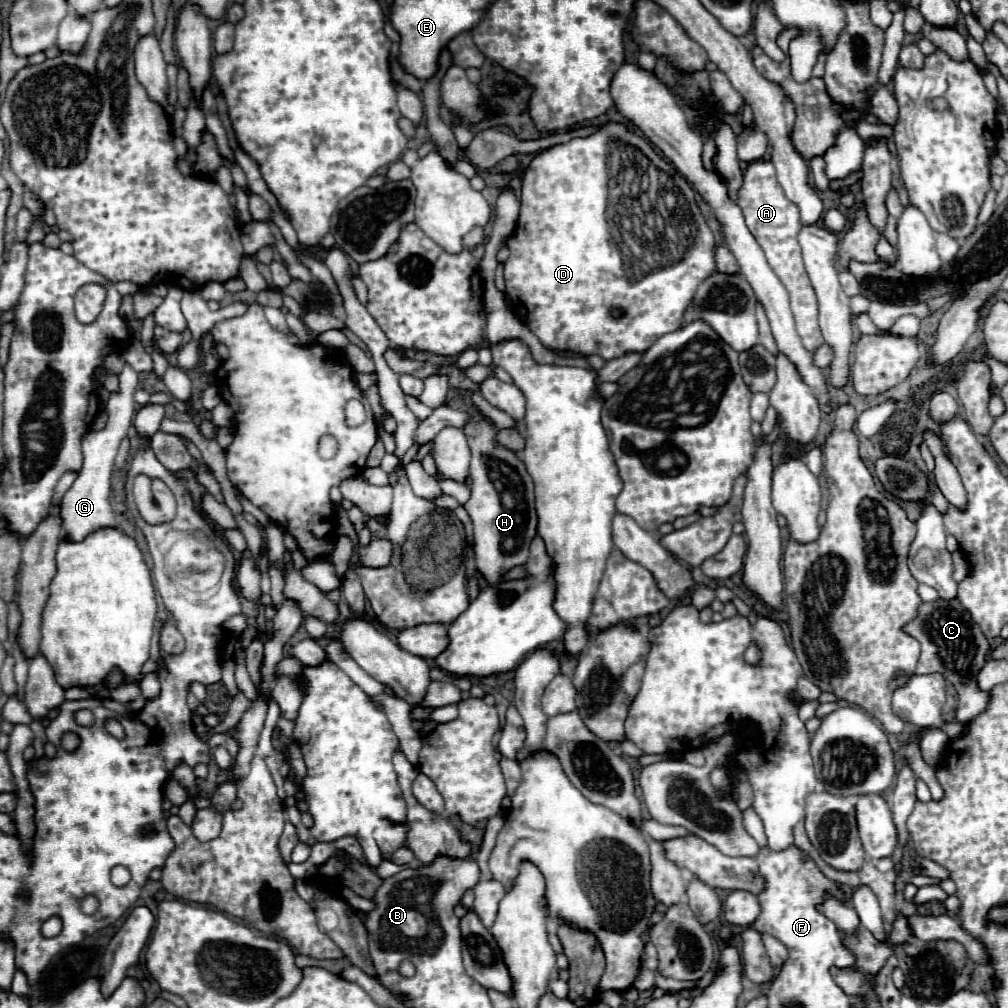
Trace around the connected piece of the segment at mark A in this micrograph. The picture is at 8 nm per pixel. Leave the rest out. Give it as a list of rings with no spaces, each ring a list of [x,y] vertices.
[[[758,159],[758,161],[748,163],[748,167],[744,169],[744,181],[742,181],[742,187],[738,189],[736,203],[740,205],[740,209],[746,217],[748,229],[752,231],[752,235],[764,249],[768,265],[772,267],[772,271],[778,275],[778,279],[788,289],[790,309],[792,309],[792,315],[796,321],[796,331],[802,339],[802,345],[808,351],[818,349],[824,343],[822,333],[818,329],[818,301],[816,301],[814,287],[808,279],[808,273],[804,269],[802,251],[800,251],[800,245],[796,239],[796,235],[802,227],[800,213],[798,213],[798,207],[784,197],[784,191],[776,181],[776,171],[774,171],[772,161]]]

